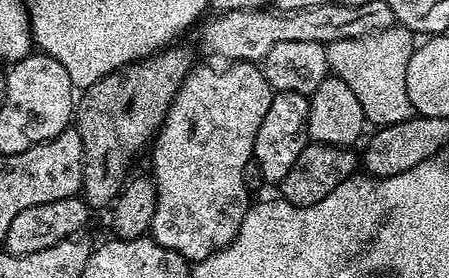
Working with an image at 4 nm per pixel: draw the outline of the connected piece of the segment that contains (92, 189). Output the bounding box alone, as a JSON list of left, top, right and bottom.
[74,47,194,210]

